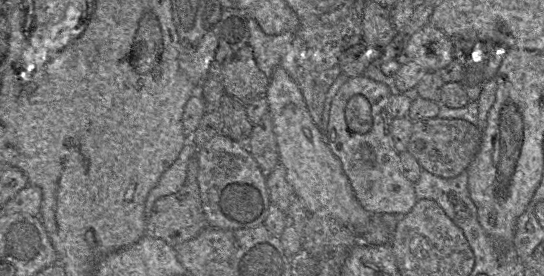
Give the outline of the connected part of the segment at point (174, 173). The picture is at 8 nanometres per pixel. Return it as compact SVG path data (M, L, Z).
M187 142L176 161L161 175L157 185L149 192L146 199L146 221L155 201L162 197L176 194L181 190L187 177L188 161L197 151L198 148L194 144Z

